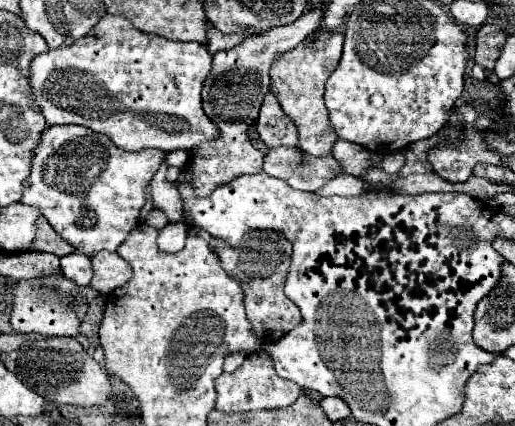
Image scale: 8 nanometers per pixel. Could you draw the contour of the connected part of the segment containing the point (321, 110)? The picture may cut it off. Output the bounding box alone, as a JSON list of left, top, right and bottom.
[271,30,343,156]

